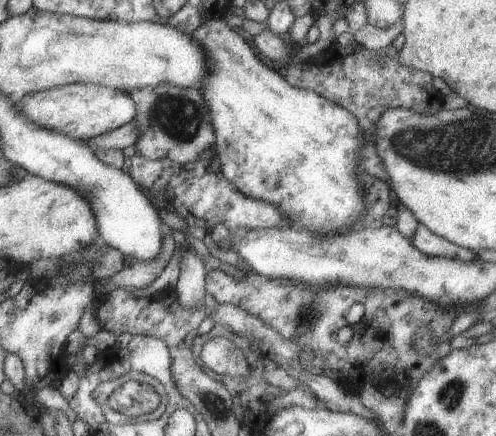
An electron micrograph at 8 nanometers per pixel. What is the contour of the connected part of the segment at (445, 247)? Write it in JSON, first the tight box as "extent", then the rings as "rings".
{"extent":[411,224,480,261],"rings":[[[423,224],[418,225],[418,228],[416,228],[411,236],[411,241],[420,252],[428,256],[438,255],[461,261],[480,259],[474,251],[438,236]]]}

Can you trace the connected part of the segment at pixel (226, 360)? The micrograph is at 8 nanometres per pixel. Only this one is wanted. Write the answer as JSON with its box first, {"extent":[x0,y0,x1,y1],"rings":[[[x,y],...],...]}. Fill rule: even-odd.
{"extent":[203,337,250,376],"rings":[[[214,337],[203,345],[203,364],[218,374],[228,376],[250,376],[250,366],[240,348],[223,337]]]}

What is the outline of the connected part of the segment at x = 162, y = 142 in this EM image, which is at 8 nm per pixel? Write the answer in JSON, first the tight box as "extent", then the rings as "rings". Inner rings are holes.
{"extent":[129,83,217,164],"rings":[[[158,83],[144,88],[134,87],[129,95],[137,107],[137,115],[133,120],[138,129],[138,138],[134,143],[136,154],[151,161],[171,158],[180,164],[186,164],[215,152],[217,136],[200,88]]]}

